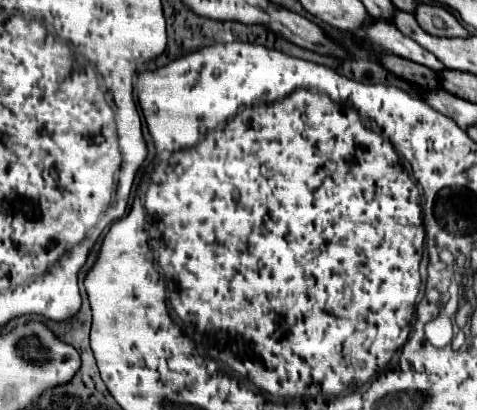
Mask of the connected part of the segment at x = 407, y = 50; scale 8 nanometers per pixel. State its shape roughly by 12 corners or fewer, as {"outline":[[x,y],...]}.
{"outline":[[372,19],[362,31],[374,45],[430,67],[444,65],[394,23]]}

